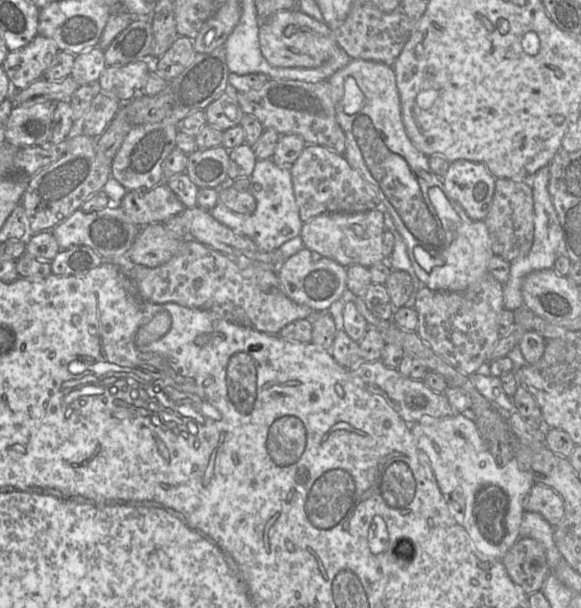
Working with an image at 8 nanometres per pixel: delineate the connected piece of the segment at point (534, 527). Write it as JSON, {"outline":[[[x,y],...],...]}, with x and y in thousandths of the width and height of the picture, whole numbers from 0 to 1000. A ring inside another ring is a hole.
{"outline":[[[902,840],[893,877],[895,883],[921,887],[935,896],[947,941],[969,919],[954,891],[954,867],[928,844]]]}

